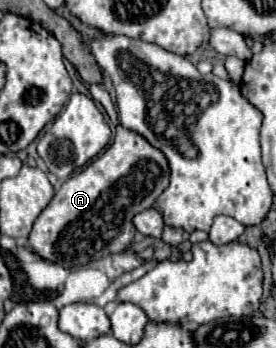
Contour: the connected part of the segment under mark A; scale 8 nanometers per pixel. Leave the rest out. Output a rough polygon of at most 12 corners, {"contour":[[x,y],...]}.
{"contour":[[118,125],[28,237],[78,267],[132,243],[168,187],[166,155]]}

